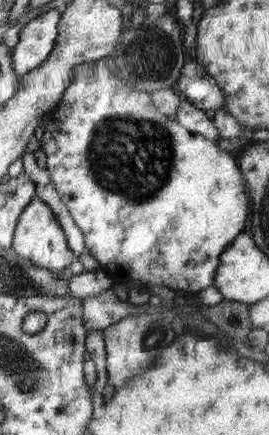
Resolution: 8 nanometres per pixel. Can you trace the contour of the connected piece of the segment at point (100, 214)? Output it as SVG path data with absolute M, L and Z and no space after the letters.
M112 56L80 64L73 70L73 83L66 88L58 108L44 118L47 135L44 133L39 146L46 154L45 169L49 172L51 183L58 191L62 202L68 207L74 222L84 232L86 249L100 263L103 272L106 272L110 279L114 278L113 282L122 282L122 278L128 278L128 280L148 282L152 287L166 286L175 291L185 290L194 295L212 286L220 264L220 254L229 248L230 242L246 228L246 220L248 220L250 198L246 194L247 180L244 180L245 176L242 176L243 172L240 172L241 168L238 168L240 162L236 162L216 142L190 132L185 126L178 124L173 116L162 113L153 103L153 97L148 92L122 80L118 76L118 68Z

